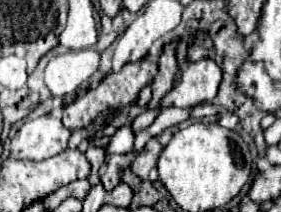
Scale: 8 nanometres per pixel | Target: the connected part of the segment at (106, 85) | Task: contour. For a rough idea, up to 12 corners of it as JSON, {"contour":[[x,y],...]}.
{"contour":[[151,58],[107,74],[63,108],[70,131],[137,102],[157,74]]}

